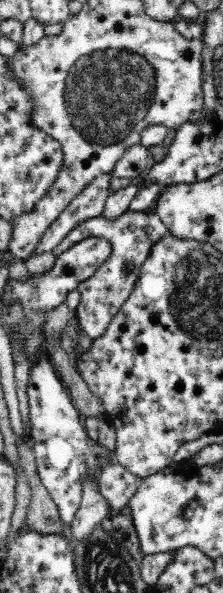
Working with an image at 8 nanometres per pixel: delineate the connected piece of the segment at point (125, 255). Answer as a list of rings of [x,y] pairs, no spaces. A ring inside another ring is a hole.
[[[123,212],[116,218],[109,218],[101,214],[79,222],[52,251],[55,256],[61,255],[68,247],[88,237],[104,237],[111,244],[111,255],[93,275],[81,280],[76,287],[81,293],[81,300],[76,308],[77,314],[79,314],[83,330],[92,339],[104,337],[103,335],[107,333],[113,317],[121,311],[123,303],[133,293],[135,283],[139,281],[143,263],[151,255],[153,247],[167,235],[169,235],[168,227],[160,217],[153,213]]]

